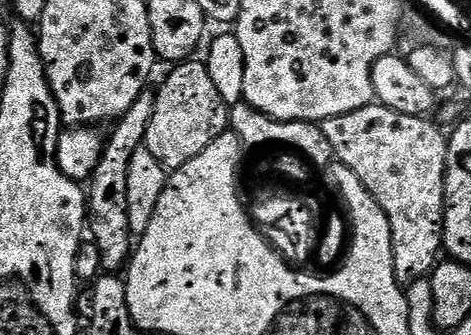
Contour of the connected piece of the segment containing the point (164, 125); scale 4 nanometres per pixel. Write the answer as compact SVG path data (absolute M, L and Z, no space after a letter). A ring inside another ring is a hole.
M189 59L183 63L177 64L176 69L164 82L161 83L160 89L155 90L156 102L154 103L154 115L150 115L150 123L146 127L143 148L158 159L158 163L164 165L165 170L175 171L180 169L190 159L202 155L214 139L218 139L223 133L229 132L230 129L230 105L229 102L222 99L218 87L214 87L214 79L210 79L210 71L203 60Z

